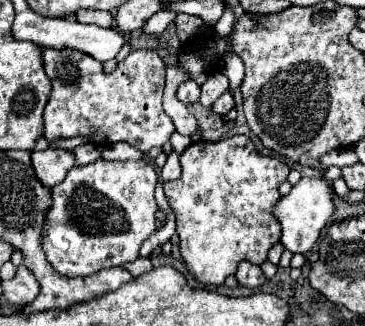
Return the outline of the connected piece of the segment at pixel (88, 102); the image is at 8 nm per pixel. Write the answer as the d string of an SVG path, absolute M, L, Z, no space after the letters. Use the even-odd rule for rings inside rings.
M43 49L43 63L53 83L43 115L47 141L81 135L97 145L125 141L147 153L151 147L163 147L175 133L173 121L161 107L165 65L157 53L147 49L131 51L111 75L105 75L101 63L81 51Z

